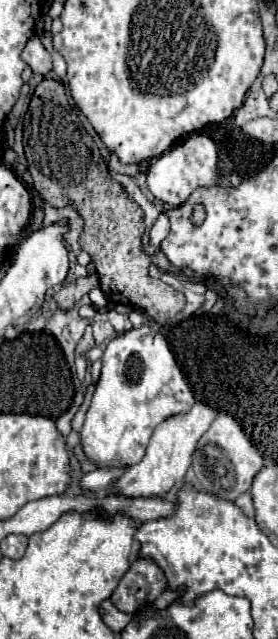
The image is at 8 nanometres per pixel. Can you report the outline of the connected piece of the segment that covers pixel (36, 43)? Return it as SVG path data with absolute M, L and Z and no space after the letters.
M37 36L29 38L27 46L25 46L23 52L21 52L21 58L31 66L31 70L33 70L35 74L43 74L43 76L45 76L45 74L53 68L53 64L51 64L51 54L45 50L45 46L41 44L41 40L39 40Z

